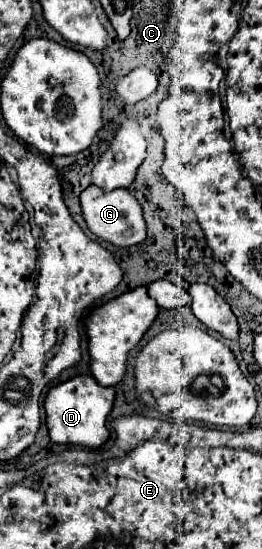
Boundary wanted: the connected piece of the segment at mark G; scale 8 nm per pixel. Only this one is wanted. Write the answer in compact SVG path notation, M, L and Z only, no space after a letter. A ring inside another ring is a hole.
M89 185L83 193L81 193L81 211L83 211L83 219L89 227L89 231L93 235L97 235L99 239L117 245L117 247L131 247L137 245L145 239L147 229L145 229L145 221L143 221L143 211L139 201L127 191L127 189L113 189L113 191L103 191L97 185Z

